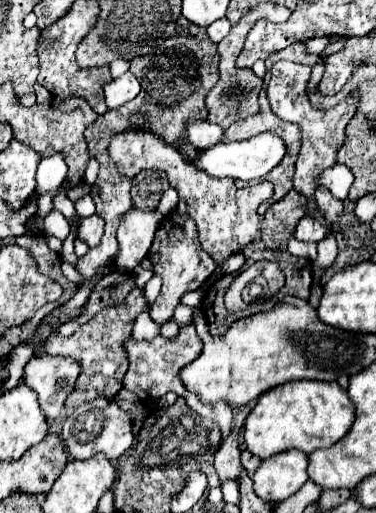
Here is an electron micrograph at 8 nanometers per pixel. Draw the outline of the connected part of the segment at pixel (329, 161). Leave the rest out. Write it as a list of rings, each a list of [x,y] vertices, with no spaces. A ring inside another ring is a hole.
[[[279,61],[273,65],[271,69],[271,79],[267,85],[267,95],[271,101],[271,109],[277,117],[285,121],[291,121],[295,125],[301,127],[301,151],[297,157],[297,165],[295,165],[295,177],[293,177],[293,185],[295,191],[299,191],[301,195],[307,197],[307,213],[309,215],[317,215],[319,209],[315,207],[315,189],[317,189],[317,179],[319,175],[333,167],[337,163],[337,151],[343,145],[345,139],[345,127],[351,121],[351,117],[357,111],[357,99],[355,95],[349,95],[343,103],[339,103],[333,109],[315,109],[309,103],[309,97],[305,95],[305,83],[309,81],[309,74],[312,68],[299,63],[291,63],[291,61]]]

